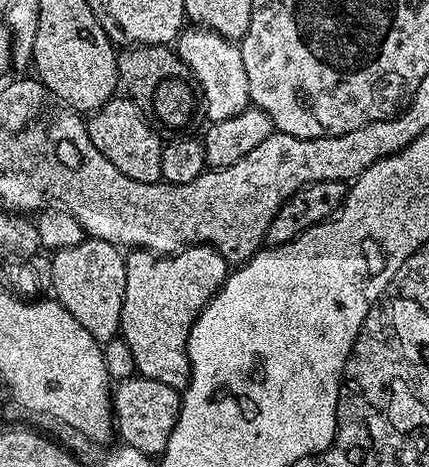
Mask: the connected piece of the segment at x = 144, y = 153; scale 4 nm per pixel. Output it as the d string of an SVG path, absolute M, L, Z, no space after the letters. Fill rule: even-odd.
M113 96L106 105L87 119L88 135L94 140L94 148L130 180L159 182L162 179L162 152L164 146L144 113L127 96Z

